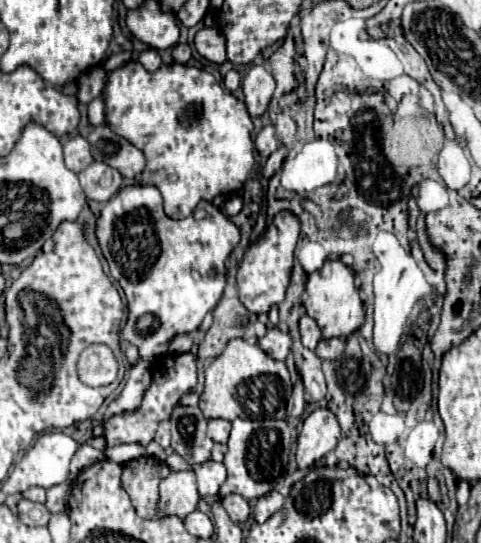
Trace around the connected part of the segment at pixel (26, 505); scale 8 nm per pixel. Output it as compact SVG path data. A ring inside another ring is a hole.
M20 499L20 503L18 503L18 517L26 525L48 525L50 513L46 511L46 507L42 503L32 503L32 501Z

